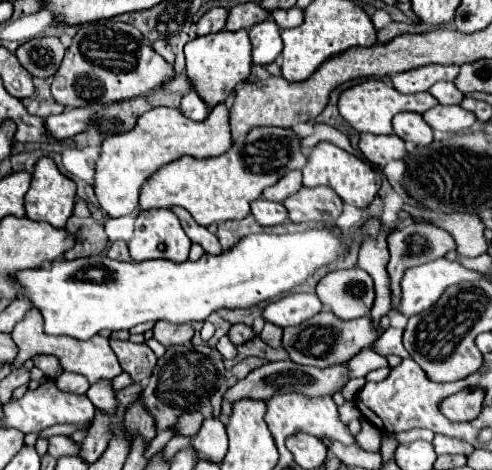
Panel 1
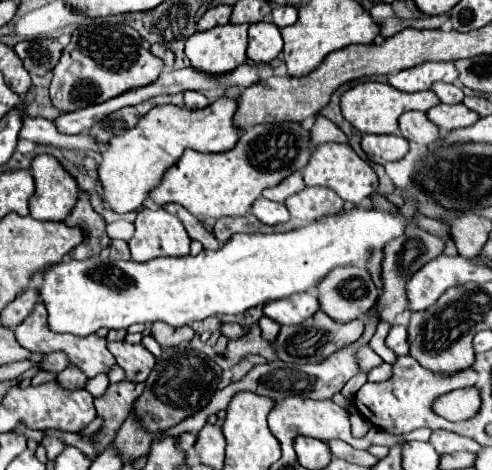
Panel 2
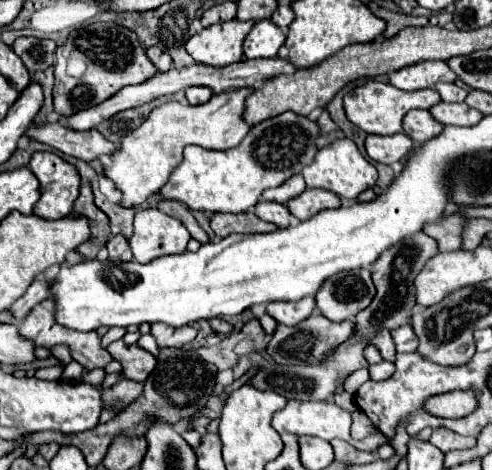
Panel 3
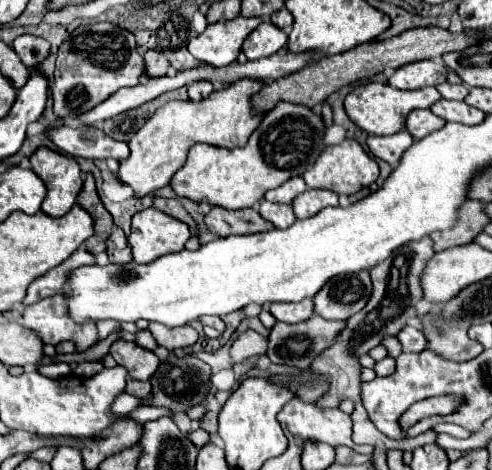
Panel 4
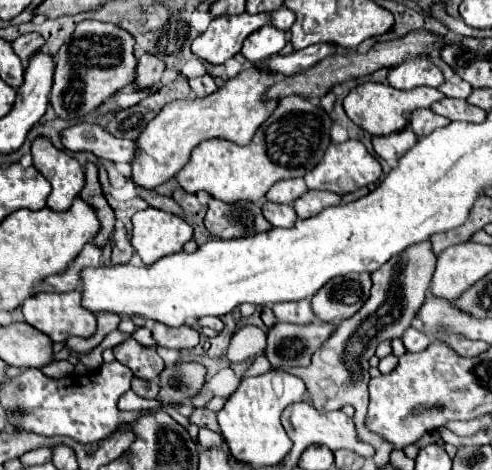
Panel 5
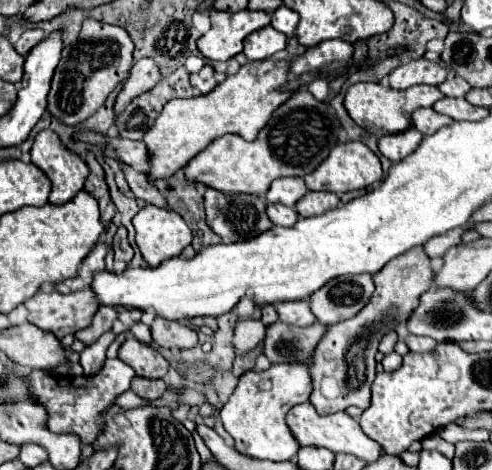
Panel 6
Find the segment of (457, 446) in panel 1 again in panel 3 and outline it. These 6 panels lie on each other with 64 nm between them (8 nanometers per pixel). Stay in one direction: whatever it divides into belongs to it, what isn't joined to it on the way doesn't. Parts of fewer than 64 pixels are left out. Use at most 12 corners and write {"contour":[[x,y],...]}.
{"contour":[[438,428],[430,442],[442,452],[474,448],[476,438]]}

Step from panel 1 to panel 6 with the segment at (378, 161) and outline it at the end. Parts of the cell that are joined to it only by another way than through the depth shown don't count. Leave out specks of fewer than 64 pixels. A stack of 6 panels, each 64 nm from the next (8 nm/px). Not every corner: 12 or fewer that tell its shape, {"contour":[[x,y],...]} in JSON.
{"contour":[[416,128],[382,136],[378,148],[392,164],[422,142]]}

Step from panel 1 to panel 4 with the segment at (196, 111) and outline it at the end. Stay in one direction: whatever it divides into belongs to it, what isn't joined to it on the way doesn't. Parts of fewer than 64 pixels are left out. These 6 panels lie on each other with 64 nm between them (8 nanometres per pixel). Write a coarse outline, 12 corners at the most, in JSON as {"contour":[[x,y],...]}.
{"contour":[[198,80],[188,86],[190,100],[202,100],[214,92],[214,84]]}

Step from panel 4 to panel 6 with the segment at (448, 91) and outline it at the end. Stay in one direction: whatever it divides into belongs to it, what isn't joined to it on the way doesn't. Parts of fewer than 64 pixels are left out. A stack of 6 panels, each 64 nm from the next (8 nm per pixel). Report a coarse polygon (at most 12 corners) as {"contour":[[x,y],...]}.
{"contour":[[460,76],[442,82],[444,96],[464,96],[470,84]]}

